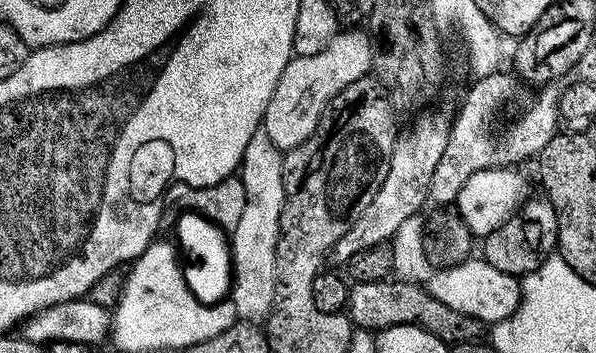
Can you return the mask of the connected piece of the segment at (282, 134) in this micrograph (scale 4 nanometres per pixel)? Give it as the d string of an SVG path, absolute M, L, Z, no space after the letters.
M361 28L338 31L318 54L293 57L284 67L272 92L272 100L265 111L264 132L283 152L297 148L314 133L330 101L351 83L364 79L374 64L372 37Z

